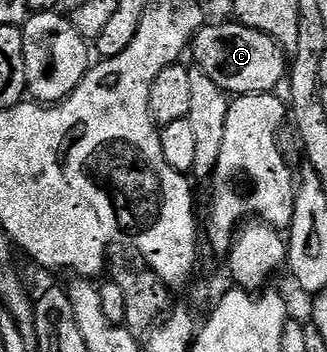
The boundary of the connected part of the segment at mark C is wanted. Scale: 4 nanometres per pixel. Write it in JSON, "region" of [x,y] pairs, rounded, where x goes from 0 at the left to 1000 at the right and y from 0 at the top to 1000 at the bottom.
{"region":[[[728,60],[706,65],[636,63],[596,99],[596,119],[578,136],[593,188],[612,190],[633,219],[697,273],[810,270],[850,261],[884,213],[881,148],[835,105],[786,82],[761,82]]]}

